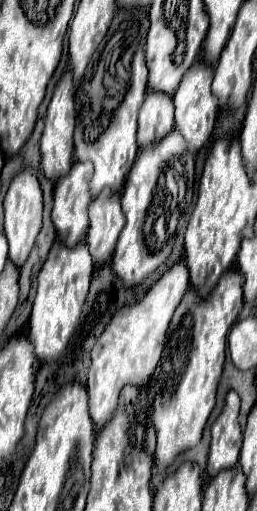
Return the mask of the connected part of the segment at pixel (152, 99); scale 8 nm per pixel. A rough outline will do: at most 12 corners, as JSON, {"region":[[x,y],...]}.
{"region":[[149,90],[139,110],[139,146],[173,130],[173,96]]}

